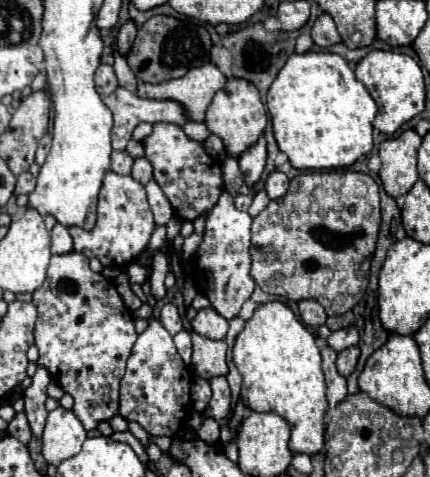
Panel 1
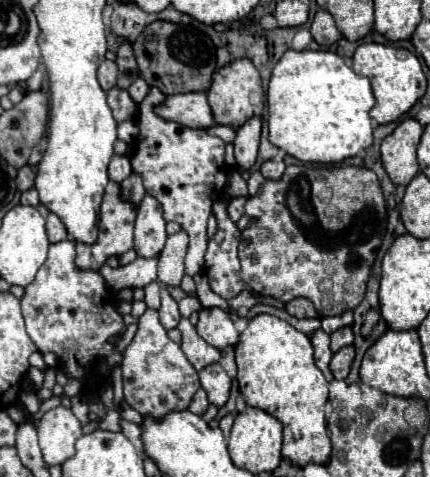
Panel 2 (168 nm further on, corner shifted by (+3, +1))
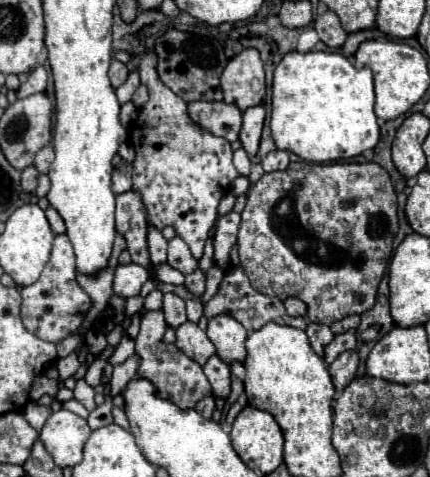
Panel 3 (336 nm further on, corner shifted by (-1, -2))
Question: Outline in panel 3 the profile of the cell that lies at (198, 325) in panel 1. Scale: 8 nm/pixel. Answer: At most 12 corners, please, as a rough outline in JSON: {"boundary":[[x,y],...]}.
{"boundary":[[231,315],[209,319],[207,337],[225,363],[245,359],[247,331]]}

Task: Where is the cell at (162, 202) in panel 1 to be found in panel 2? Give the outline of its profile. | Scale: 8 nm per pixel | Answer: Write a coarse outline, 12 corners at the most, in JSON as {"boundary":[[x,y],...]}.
{"boundary":[[145,196],[135,220],[137,256],[157,258],[167,240],[163,212]]}

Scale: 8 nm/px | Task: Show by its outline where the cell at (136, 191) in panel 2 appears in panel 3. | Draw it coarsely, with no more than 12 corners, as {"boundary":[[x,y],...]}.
{"boundary":[[137,191],[115,197],[115,221],[133,263],[149,267],[147,209]]}

